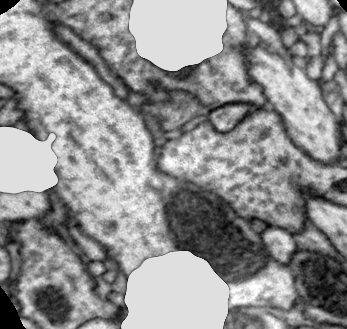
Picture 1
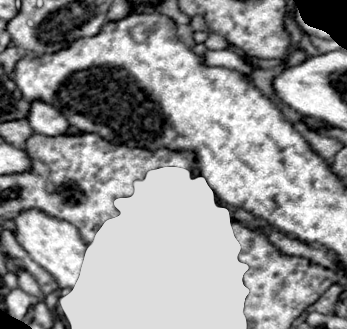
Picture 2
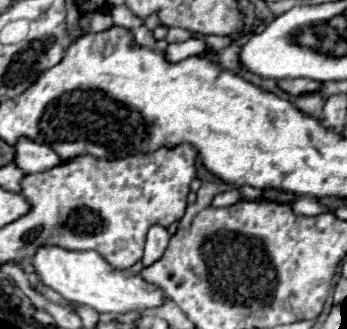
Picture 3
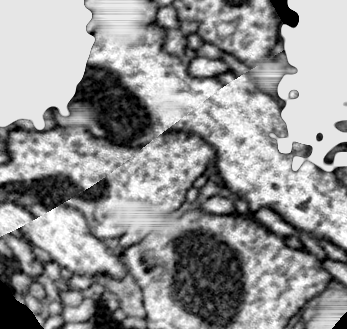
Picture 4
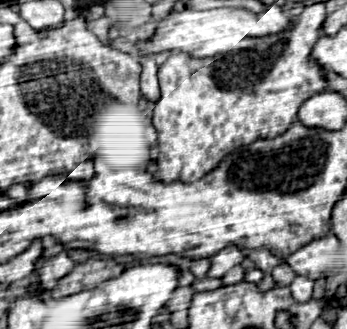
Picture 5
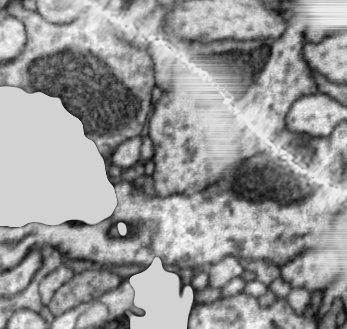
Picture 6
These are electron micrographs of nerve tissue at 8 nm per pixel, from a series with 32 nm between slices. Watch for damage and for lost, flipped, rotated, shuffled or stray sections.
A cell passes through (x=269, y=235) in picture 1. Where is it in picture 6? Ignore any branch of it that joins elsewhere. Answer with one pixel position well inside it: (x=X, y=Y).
(x=317, y=115)

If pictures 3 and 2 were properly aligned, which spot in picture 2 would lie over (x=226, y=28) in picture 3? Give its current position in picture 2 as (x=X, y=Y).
(x=264, y=49)

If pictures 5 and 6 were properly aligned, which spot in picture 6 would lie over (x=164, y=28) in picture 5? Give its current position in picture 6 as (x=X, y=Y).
(x=167, y=17)

